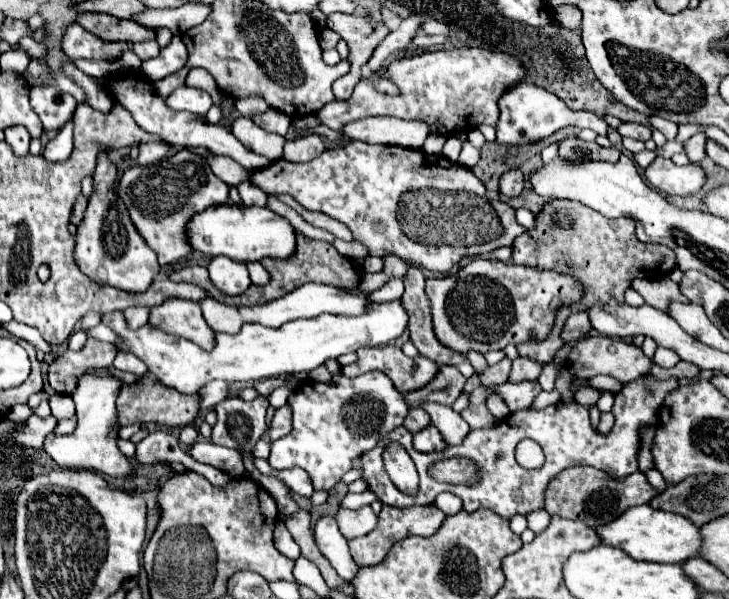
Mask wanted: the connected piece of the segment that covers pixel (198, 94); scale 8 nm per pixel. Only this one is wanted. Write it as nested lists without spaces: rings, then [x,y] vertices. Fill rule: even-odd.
[[[182,86],[182,88],[174,90],[172,96],[166,98],[166,104],[174,110],[186,110],[186,112],[192,112],[192,114],[204,118],[212,106],[212,98],[204,90]]]

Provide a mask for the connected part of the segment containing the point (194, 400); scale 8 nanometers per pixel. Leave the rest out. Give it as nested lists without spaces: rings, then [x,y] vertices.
[[[148,374],[144,378],[142,384],[138,386],[128,386],[124,384],[120,396],[118,396],[118,402],[116,402],[116,408],[118,408],[118,430],[122,426],[128,426],[128,424],[146,424],[146,422],[156,422],[156,424],[162,424],[162,426],[186,426],[190,424],[196,414],[198,414],[198,396],[196,394],[180,394],[176,392],[174,388],[168,388],[164,386],[162,382],[158,382],[154,378],[154,374]]]

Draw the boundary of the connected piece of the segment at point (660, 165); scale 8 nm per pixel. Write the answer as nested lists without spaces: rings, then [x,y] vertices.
[[[656,156],[646,168],[646,180],[666,196],[692,196],[704,186],[706,172],[698,164],[676,166],[672,160]]]

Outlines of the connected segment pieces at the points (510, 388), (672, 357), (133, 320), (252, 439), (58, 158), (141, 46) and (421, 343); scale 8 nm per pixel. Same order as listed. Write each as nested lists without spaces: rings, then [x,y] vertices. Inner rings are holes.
[[[504,382],[504,384],[494,384],[490,386],[498,396],[502,396],[502,400],[506,402],[510,414],[518,412],[518,410],[526,410],[532,406],[534,398],[542,392],[538,382]]]
[[[658,348],[652,360],[654,360],[656,364],[664,366],[664,368],[672,368],[672,366],[676,366],[676,364],[680,362],[680,356],[678,356],[676,352],[670,352],[670,350],[666,350],[666,348]]]
[[[134,306],[134,308],[124,310],[124,316],[126,316],[126,322],[130,328],[138,328],[138,326],[144,326],[148,322],[150,310],[144,306]]]
[[[230,396],[218,402],[214,410],[218,414],[218,422],[212,428],[212,442],[234,448],[240,454],[250,454],[266,430],[264,416],[268,400],[258,396],[246,402],[238,396]]]
[[[68,122],[58,132],[58,136],[46,144],[44,158],[48,162],[62,162],[62,160],[66,160],[72,154],[72,150],[74,150],[74,146],[72,146],[72,128],[74,128],[74,124]]]
[[[156,40],[143,41],[134,43],[132,50],[142,61],[145,61],[158,56],[160,46]]]
[[[408,268],[408,274],[404,278],[406,290],[401,297],[401,302],[410,316],[408,332],[410,342],[418,348],[418,352],[436,364],[460,364],[466,358],[462,358],[458,352],[452,352],[450,348],[442,346],[432,332],[432,316],[430,316],[430,302],[426,296],[424,276],[418,268]]]

